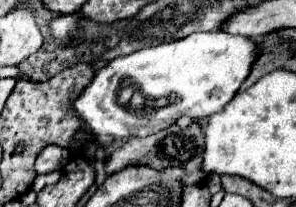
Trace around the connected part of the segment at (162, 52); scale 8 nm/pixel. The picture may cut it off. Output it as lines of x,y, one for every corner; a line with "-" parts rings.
223,31
193,33
179,41
159,43
135,51
131,55
113,59
107,67
97,71
95,79
91,81
89,87
85,87
83,95
77,99
77,103
73,103
73,107
81,115
81,119
89,123
95,135
111,135
117,139
127,139
135,135
147,137
175,125
175,121
183,115
189,115
191,119
201,119
205,115
221,111
221,107
231,101
231,97
241,87
241,83
247,79
257,57
259,57
259,45
249,37
235,37

